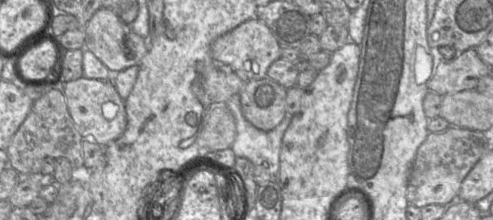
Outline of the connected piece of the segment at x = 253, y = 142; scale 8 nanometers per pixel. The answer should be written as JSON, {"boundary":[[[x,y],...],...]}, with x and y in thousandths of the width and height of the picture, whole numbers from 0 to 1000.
{"boundary":[[[485,427],[471,432],[456,468],[477,541],[479,623],[469,673],[479,714],[495,714],[517,755],[540,759],[562,814],[572,627],[596,518],[580,514],[558,582],[533,595],[493,527]]]}

